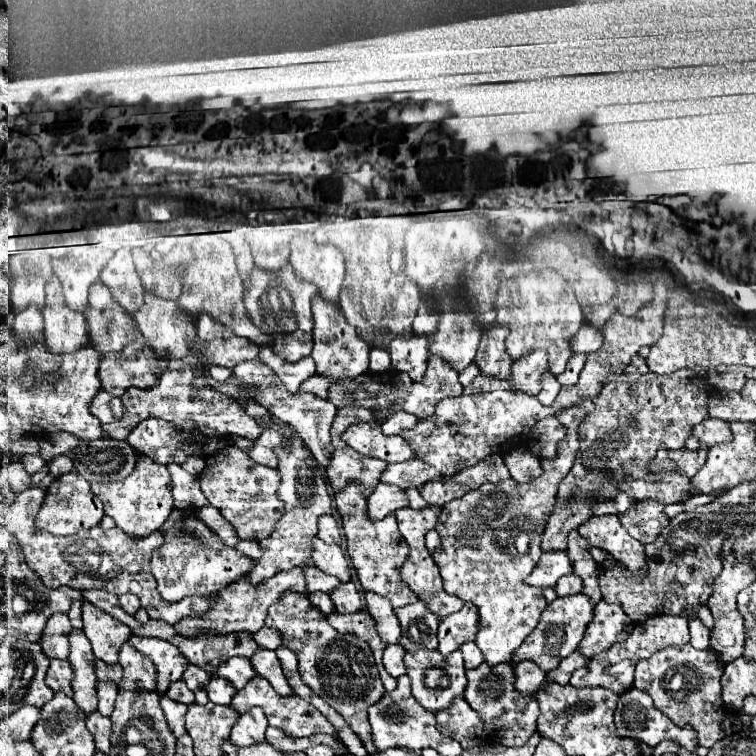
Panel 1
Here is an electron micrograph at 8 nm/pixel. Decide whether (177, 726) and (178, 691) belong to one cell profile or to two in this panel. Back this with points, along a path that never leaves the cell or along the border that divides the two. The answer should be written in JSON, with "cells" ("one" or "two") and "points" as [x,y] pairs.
{"cells":"two","points":[[166,695],[169,699],[172,699],[177,703],[185,704],[188,706]]}

